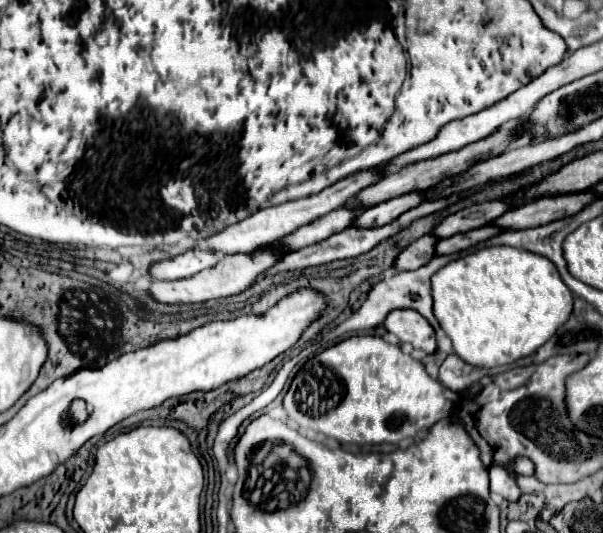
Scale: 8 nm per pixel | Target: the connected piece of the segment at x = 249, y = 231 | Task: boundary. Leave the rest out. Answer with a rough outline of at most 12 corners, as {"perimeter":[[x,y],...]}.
{"perimeter":[[363,170],[323,192],[263,208],[209,236],[219,252],[251,252],[333,212],[383,176]]}

